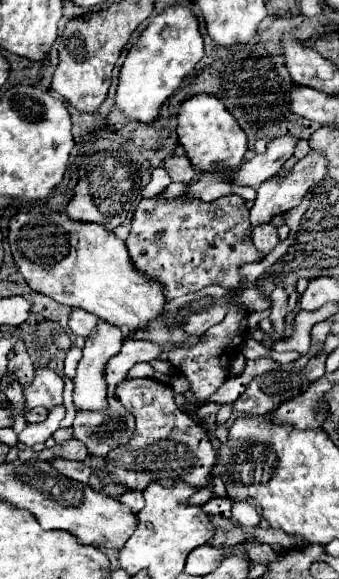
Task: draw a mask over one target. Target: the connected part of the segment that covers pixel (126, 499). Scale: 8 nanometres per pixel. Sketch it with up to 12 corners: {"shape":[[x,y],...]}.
{"shape":[[126,491],[120,503],[138,513],[144,507],[140,491]]}

